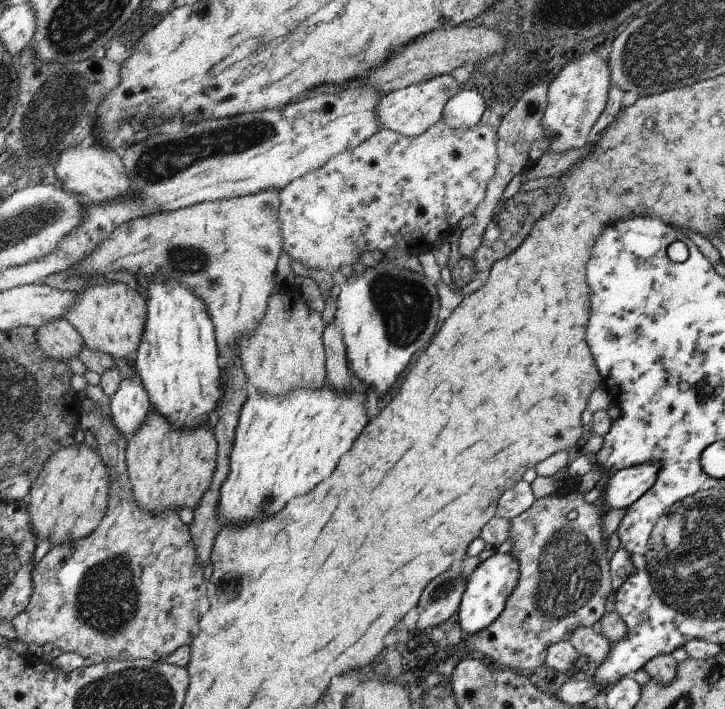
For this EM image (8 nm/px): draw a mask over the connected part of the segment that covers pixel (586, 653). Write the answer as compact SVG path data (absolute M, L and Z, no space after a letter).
M592 627L578 628L568 634L569 643L578 651L584 660L604 662L610 656L610 641L596 633Z

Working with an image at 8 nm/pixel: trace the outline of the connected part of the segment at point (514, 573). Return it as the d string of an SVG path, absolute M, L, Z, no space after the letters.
M494 550L484 554L482 562L467 578L466 588L460 601L458 616L464 635L474 636L482 632L498 618L498 614L502 614L508 597L514 592L514 587L518 586L518 578L520 578L520 568L514 554L511 552L501 554Z

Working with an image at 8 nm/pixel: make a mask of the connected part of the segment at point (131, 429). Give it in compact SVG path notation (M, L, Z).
M134 365L131 366L134 374L126 380L120 381L118 392L112 396L108 406L114 428L125 439L136 434L136 430L142 424L146 424L144 420L148 418L152 410L142 379L138 376Z

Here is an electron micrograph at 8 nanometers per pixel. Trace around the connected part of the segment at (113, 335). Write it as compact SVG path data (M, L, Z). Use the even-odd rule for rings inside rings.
M118 281L115 284L90 286L76 293L76 302L66 312L66 320L80 332L88 348L114 358L132 360L141 346L148 322L147 300L137 289Z

